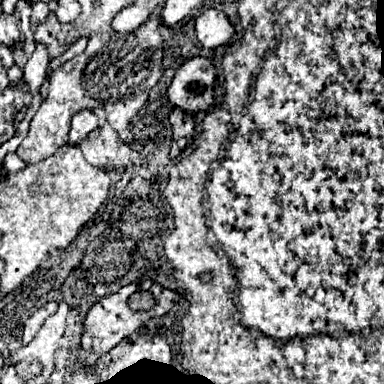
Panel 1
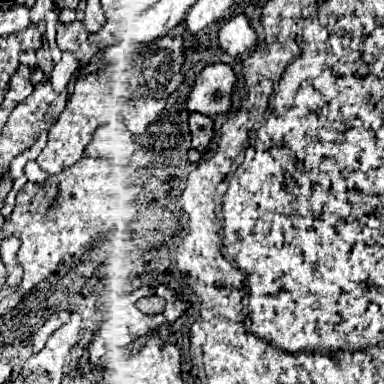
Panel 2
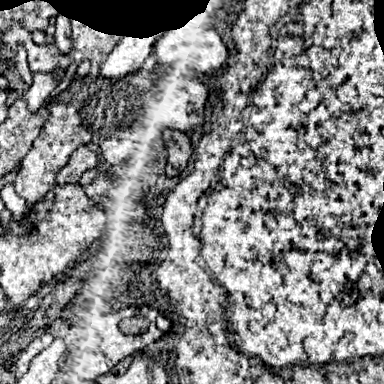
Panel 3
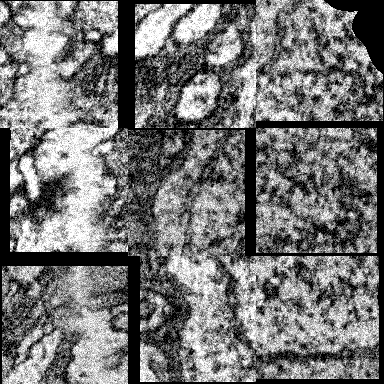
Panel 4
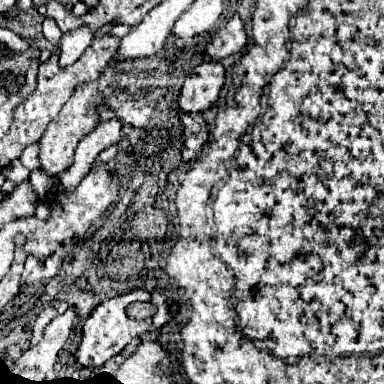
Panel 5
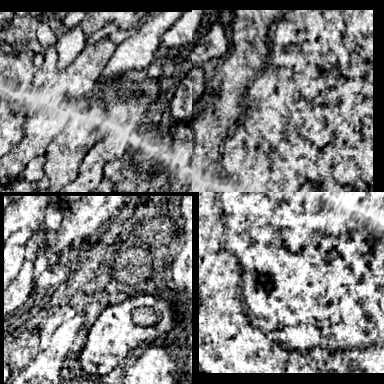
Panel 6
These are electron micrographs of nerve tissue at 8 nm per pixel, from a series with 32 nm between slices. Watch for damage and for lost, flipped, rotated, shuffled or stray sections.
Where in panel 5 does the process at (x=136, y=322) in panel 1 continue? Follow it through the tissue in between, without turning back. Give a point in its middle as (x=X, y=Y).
(x=108, y=331)

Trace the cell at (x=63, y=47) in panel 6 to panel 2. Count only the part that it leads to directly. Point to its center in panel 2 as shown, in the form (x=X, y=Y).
(x=63, y=71)

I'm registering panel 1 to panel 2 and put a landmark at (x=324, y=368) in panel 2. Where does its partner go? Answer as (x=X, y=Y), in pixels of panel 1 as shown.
(x=313, y=355)

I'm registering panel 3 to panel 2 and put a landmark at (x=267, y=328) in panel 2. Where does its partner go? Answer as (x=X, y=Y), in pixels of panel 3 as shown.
(x=254, y=344)

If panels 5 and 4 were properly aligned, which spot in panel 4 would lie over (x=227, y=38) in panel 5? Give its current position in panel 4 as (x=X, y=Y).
(x=221, y=45)

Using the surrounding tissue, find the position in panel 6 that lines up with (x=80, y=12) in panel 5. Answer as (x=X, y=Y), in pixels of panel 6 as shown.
(x=74, y=20)

